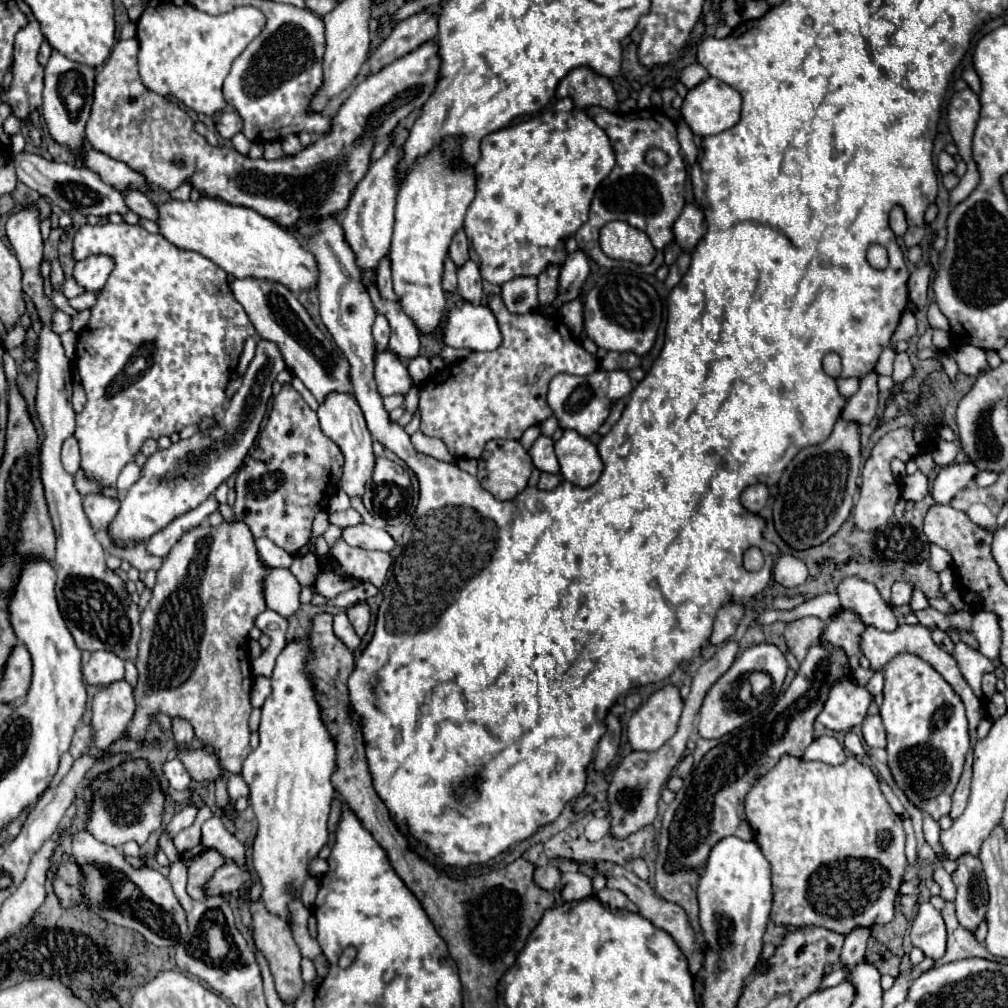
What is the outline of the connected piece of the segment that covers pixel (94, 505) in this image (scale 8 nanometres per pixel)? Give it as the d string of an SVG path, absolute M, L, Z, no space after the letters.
M98 493L88 495L88 499L84 499L84 513L94 531L106 531L118 513L118 507L120 507L118 499L104 497Z

